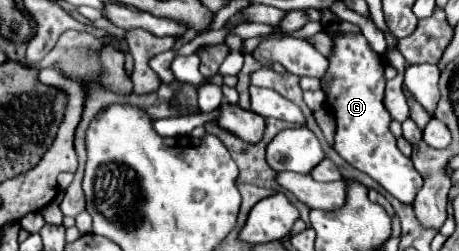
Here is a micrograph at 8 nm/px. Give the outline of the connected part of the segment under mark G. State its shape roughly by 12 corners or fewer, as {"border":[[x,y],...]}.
{"border":[[333,36],[321,80],[335,150],[411,204],[423,178],[397,148],[381,54]]}

